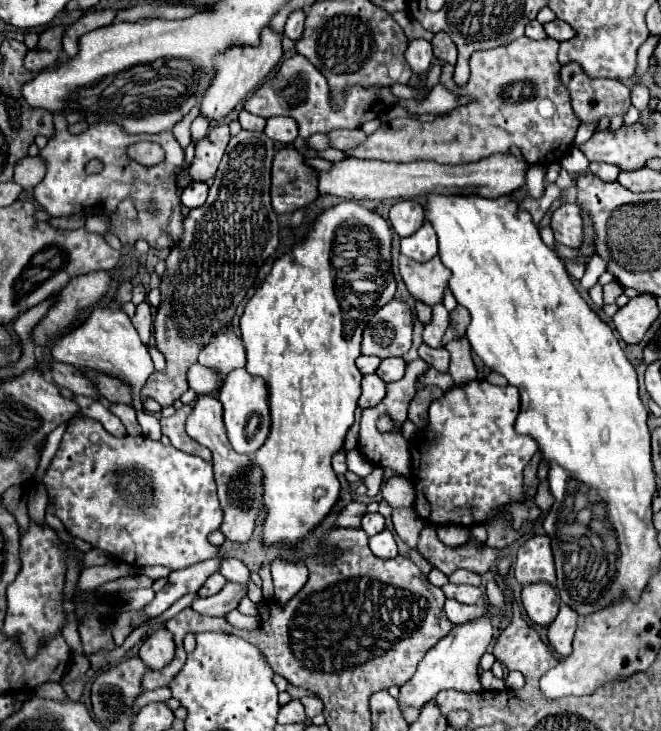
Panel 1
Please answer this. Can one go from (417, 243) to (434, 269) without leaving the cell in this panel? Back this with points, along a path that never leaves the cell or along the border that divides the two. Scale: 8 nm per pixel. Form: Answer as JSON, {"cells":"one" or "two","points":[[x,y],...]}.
{"cells":"two","points":[[401,253],[404,256],[411,258],[412,260],[416,260],[416,262],[427,262],[428,260],[431,260],[434,256],[439,255]]}

